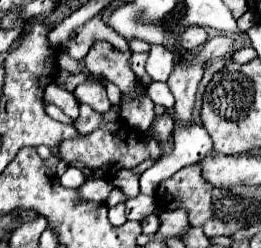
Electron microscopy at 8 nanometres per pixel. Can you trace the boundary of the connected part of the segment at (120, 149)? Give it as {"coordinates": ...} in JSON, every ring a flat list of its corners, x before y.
{"coordinates":[[121,119,111,121,111,123,105,121,95,131,81,135,79,139,67,139,67,143,61,143,59,145,61,159,67,161,69,165,81,169,85,173,85,177,89,177,89,179,91,177,113,179,119,169,131,169,131,167,137,167,145,159,159,159,163,155,163,147,155,139,145,141,143,135,139,135,135,129,133,129,133,151,131,151,129,141,123,139,125,131,127,131,127,125]]}

